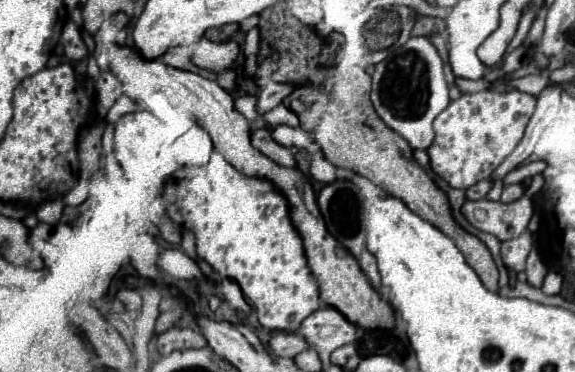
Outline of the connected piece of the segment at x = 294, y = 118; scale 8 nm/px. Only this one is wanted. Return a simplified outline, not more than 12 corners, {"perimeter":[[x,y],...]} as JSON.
{"perimeter":[[283,104],[259,116],[271,134],[276,126],[299,128],[298,116]]}

